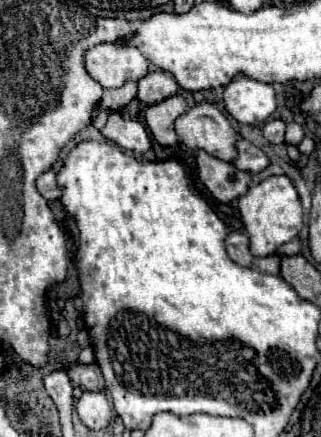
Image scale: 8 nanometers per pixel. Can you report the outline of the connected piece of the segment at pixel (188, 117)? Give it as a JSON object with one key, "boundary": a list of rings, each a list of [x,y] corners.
{"boundary":[[[199,103],[185,111],[177,117],[175,131],[189,149],[203,149],[225,163],[237,159],[237,133],[213,103]]]}

